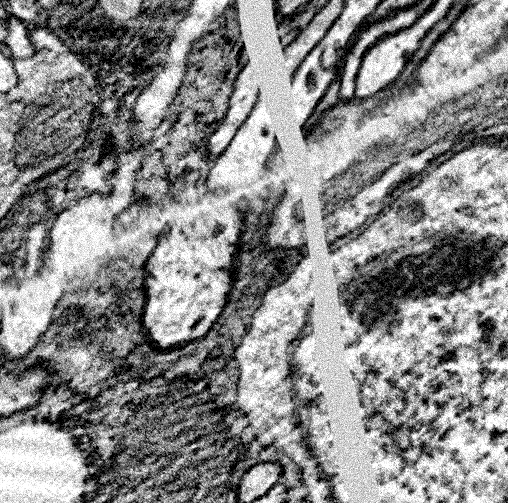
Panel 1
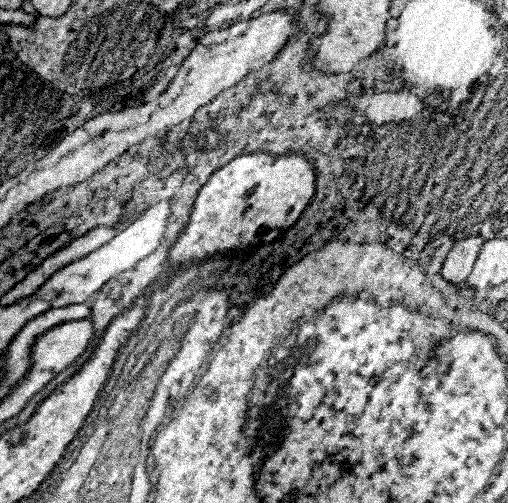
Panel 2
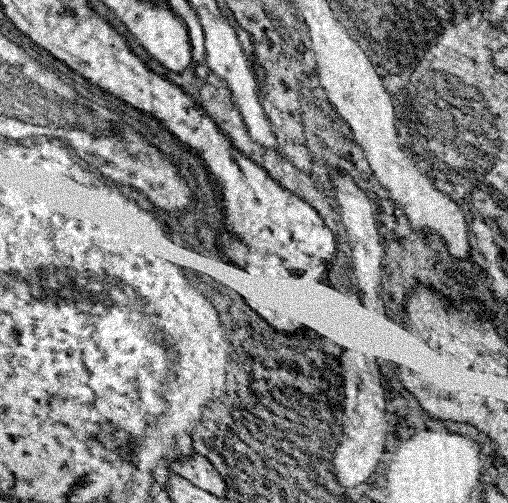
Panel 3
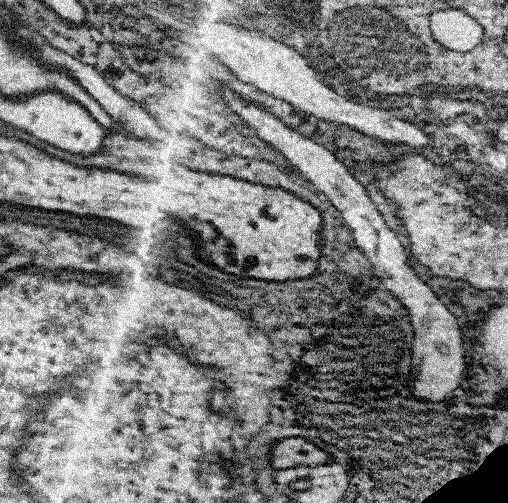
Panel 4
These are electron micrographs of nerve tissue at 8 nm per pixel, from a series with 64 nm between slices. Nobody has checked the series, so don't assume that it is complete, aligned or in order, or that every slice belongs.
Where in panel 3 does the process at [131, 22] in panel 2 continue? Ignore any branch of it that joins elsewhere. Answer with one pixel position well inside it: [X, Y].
[460, 70]

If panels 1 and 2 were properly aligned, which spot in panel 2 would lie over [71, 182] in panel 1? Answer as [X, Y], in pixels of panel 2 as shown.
[166, 57]

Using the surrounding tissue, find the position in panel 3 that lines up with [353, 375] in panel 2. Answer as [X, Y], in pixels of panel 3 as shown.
[104, 364]

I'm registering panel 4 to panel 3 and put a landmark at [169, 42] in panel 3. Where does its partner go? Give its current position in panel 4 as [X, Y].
[80, 139]

